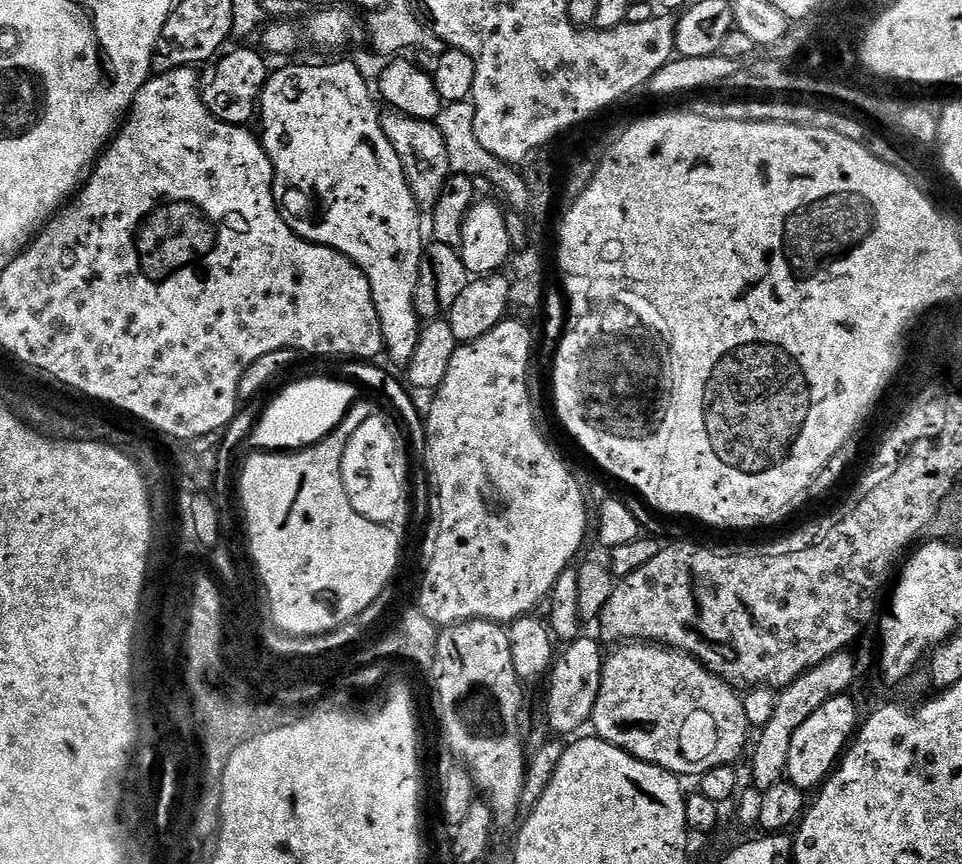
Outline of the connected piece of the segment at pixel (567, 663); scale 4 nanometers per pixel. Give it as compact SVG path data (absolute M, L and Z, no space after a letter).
M581 638L569 643L564 648L565 652L555 657L554 663L550 669L550 679L548 684L548 724L553 728L553 733L559 734L561 737L568 738L579 730L583 724L587 725L592 718L592 712L598 702L598 694L602 686L602 678L604 677L605 653L600 653L600 644L596 640L587 640Z

